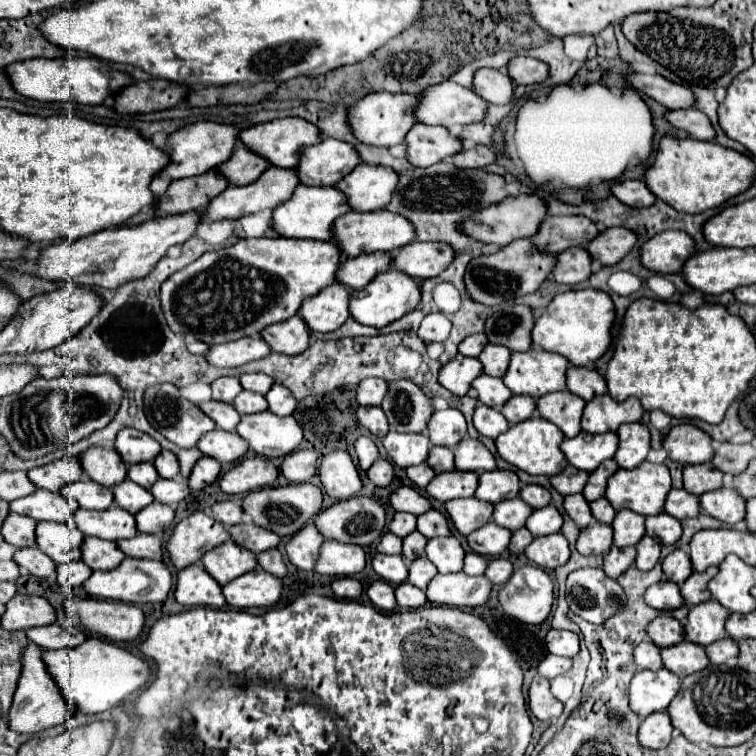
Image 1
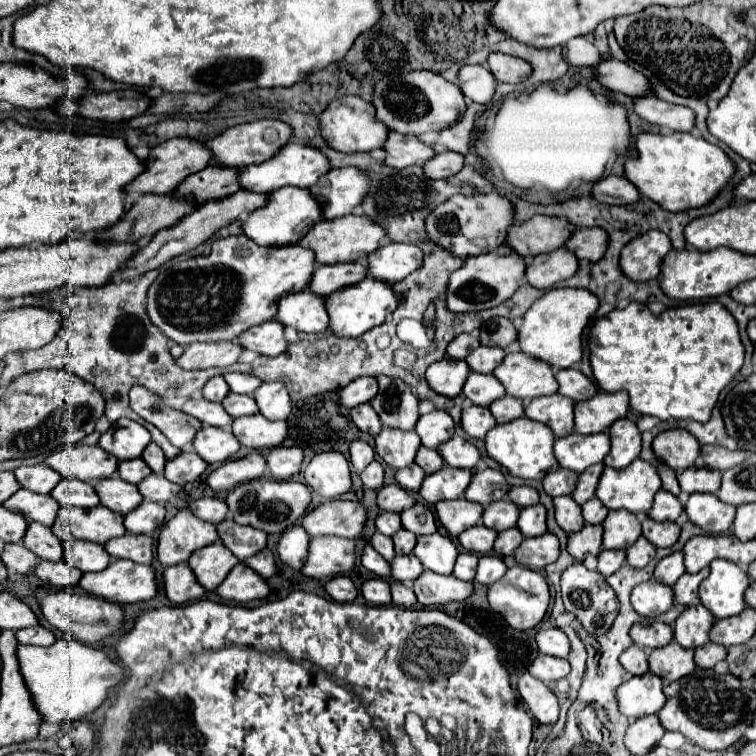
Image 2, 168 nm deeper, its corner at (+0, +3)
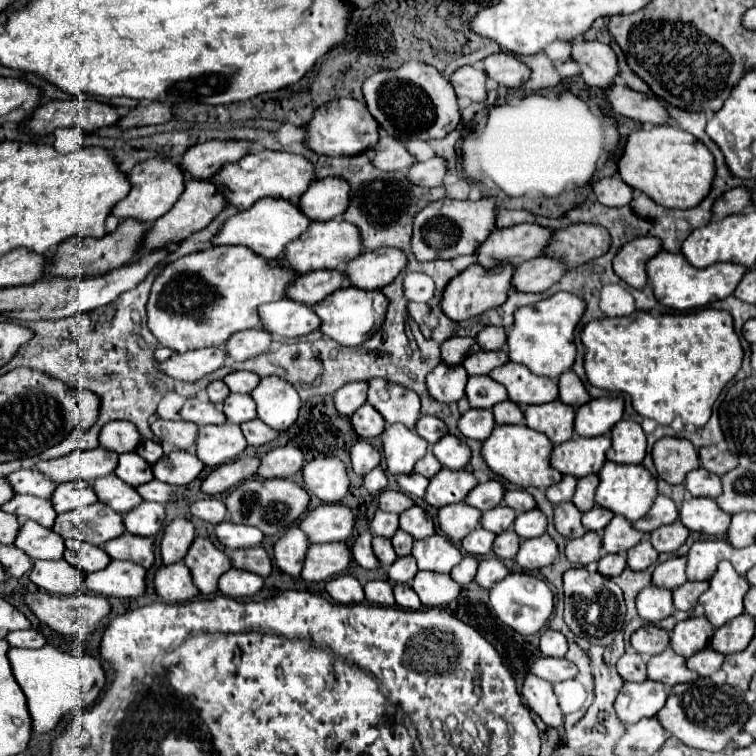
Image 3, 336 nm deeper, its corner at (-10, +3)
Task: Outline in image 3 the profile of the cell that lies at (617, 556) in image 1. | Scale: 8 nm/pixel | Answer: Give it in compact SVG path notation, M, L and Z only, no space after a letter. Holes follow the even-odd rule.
M604 554L598 560L598 572L602 576L606 576L606 578L612 578L612 576L622 574L624 568L626 568L626 558L624 556L618 556L618 554Z

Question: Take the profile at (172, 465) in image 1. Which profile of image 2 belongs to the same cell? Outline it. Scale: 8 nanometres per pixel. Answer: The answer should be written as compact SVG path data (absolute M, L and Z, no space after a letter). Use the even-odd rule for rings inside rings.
M150 442L148 448L146 448L144 454L142 454L142 460L152 468L152 472L156 472L156 474L162 474L162 472L164 472L166 456L164 456L164 452L162 452L162 448L160 448L158 444Z

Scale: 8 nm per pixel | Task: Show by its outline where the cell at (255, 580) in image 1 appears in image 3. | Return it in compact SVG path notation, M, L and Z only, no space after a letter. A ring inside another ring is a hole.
M230 568L220 576L218 590L230 598L248 598L248 596L254 596L262 588L262 584L264 584L262 576L250 574L246 570Z

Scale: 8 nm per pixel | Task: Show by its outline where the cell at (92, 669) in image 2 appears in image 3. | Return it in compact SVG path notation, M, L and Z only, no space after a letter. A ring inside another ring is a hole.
M44 646L38 650L10 648L8 660L10 660L12 676L26 696L26 706L32 720L32 734L50 732L66 712L70 712L80 704L84 706L94 704L94 700L98 698L106 682L104 670L98 658L70 656L52 646Z

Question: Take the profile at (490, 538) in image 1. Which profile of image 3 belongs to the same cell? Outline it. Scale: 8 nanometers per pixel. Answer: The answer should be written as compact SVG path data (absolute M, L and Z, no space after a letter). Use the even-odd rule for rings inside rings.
M474 528L474 530L462 540L462 548L464 548L468 554L474 554L474 556L490 556L494 538L496 538L496 534L488 532L488 530L484 530L484 528Z

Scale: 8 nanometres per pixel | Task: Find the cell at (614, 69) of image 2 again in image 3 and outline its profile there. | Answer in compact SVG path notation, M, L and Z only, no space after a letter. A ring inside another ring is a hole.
M574 42L570 58L578 62L580 76L588 86L608 88L620 72L616 54L608 44L602 42Z

